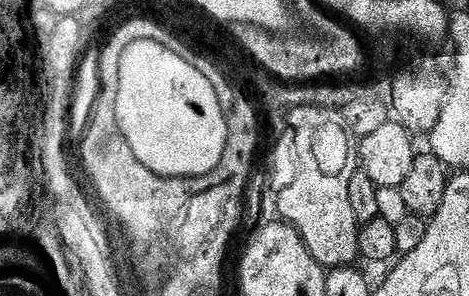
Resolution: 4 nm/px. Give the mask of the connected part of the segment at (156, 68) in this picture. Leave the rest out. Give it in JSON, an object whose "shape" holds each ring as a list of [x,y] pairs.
{"shape":[[[134,41],[127,44],[123,53],[120,54],[118,125],[122,129],[130,149],[134,149],[134,157],[138,157],[138,161],[142,161],[142,165],[146,165],[146,169],[163,175],[165,179],[190,179],[211,176],[222,161],[222,153],[226,149],[226,141],[228,140],[228,121],[222,105],[218,101],[218,93],[214,93],[214,85],[210,85],[210,81],[206,81],[206,77],[202,77],[202,73],[198,73],[198,69],[194,69],[194,65],[190,65],[190,61],[178,57],[178,53],[170,53],[170,49],[165,49],[164,46],[158,45],[154,41]]]}

